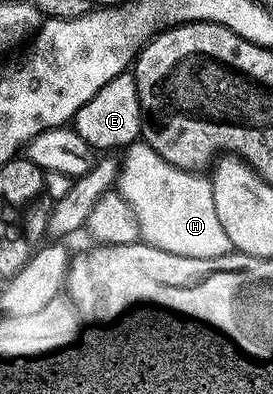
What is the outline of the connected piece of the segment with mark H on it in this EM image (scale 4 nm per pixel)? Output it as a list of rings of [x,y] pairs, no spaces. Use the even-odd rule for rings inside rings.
[[[142,140],[130,145],[124,156],[127,159],[123,159],[116,188],[130,203],[137,221],[140,222],[143,243],[184,258],[220,258],[226,257],[230,251],[233,251],[231,239],[225,233],[224,224],[220,221],[220,214],[216,209],[213,183],[205,175],[174,167],[160,158],[150,144]]]

